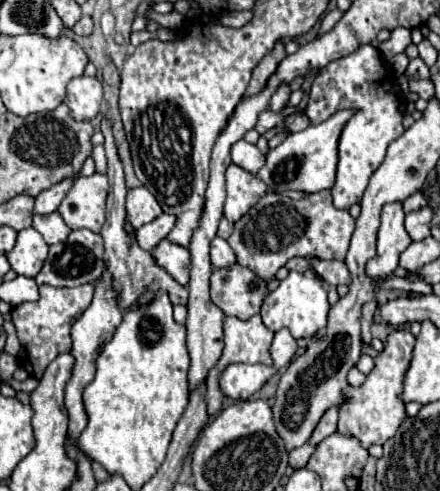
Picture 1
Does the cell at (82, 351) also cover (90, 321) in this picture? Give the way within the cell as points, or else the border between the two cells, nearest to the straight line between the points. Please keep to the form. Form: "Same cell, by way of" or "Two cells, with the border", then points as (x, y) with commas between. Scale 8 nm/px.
Same cell, by way of (90, 336)

